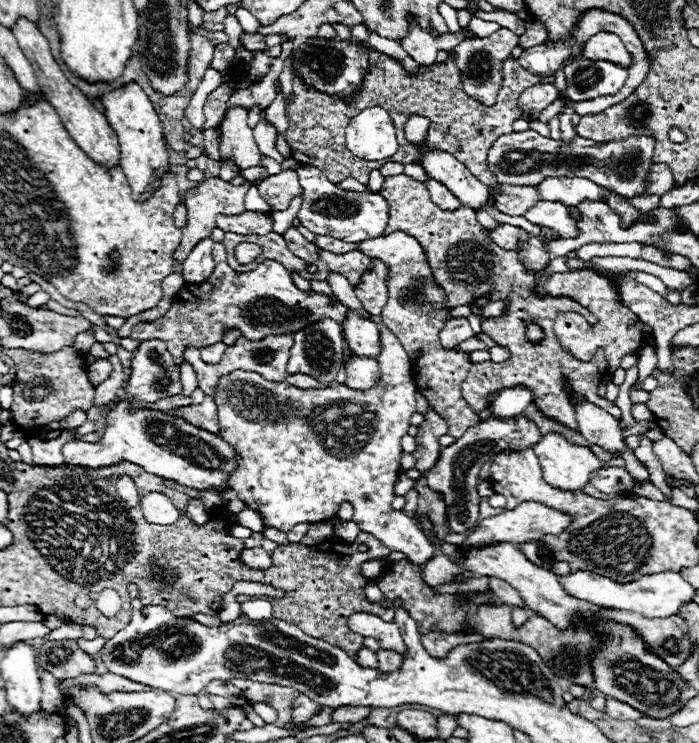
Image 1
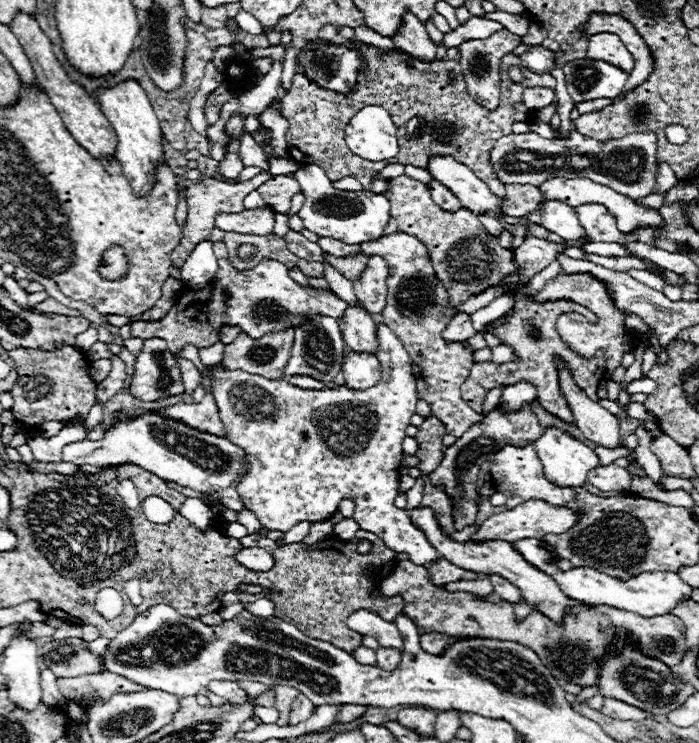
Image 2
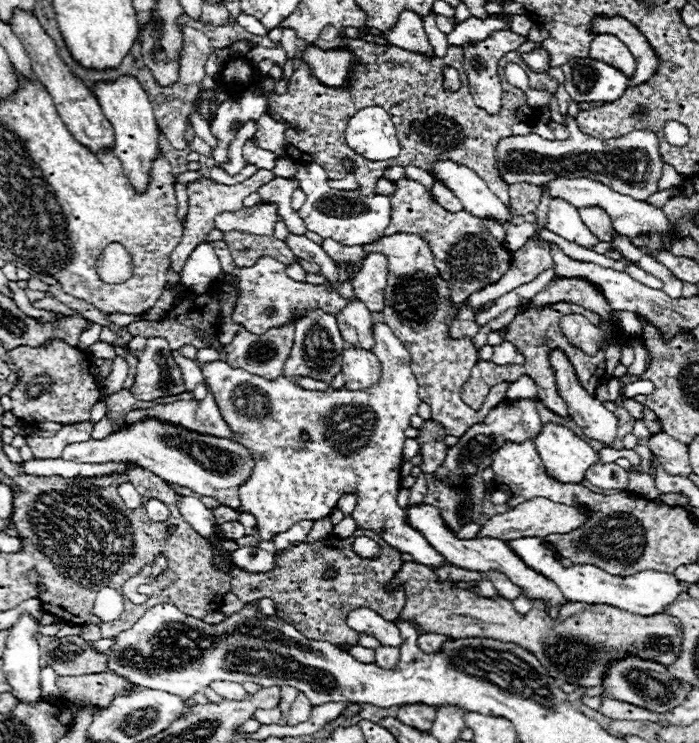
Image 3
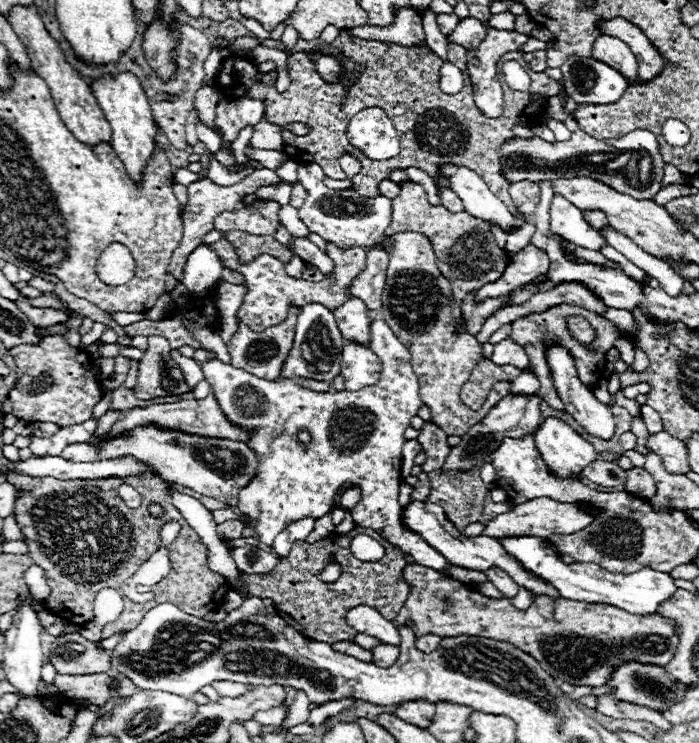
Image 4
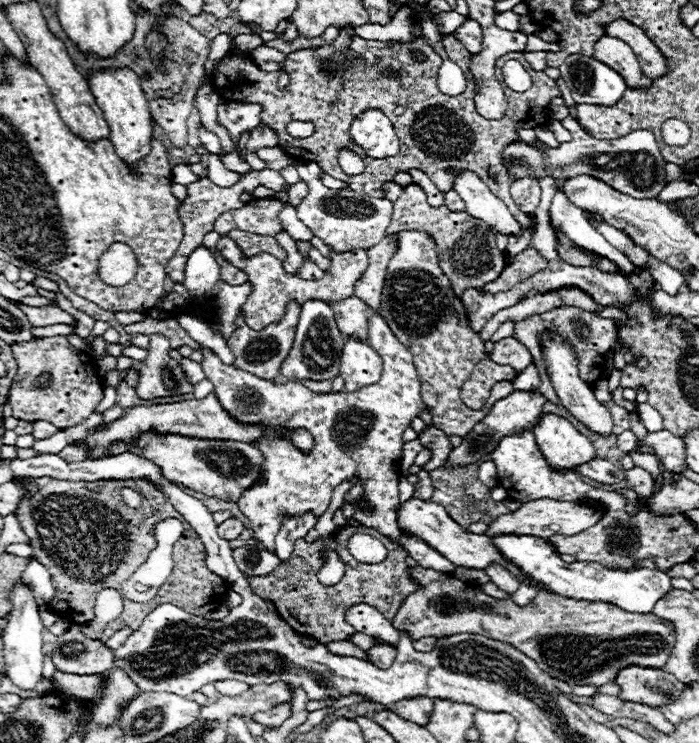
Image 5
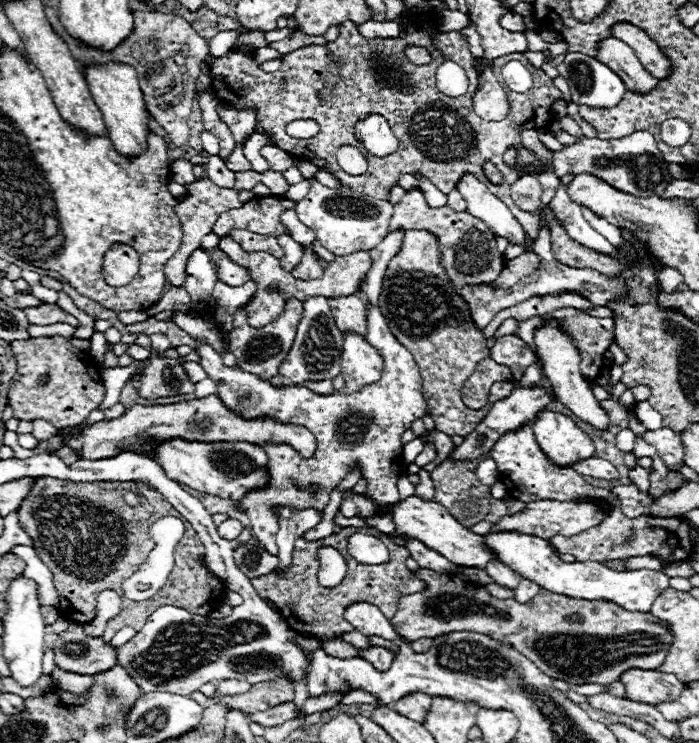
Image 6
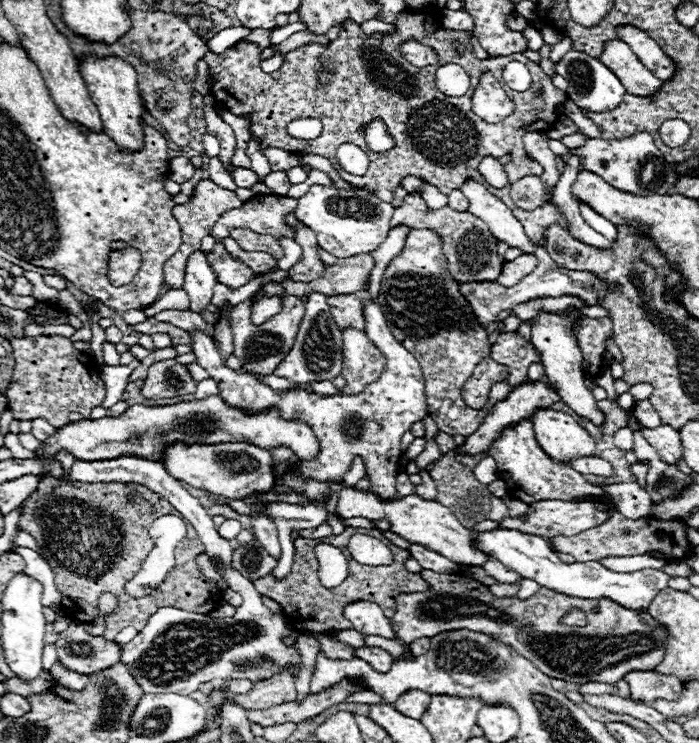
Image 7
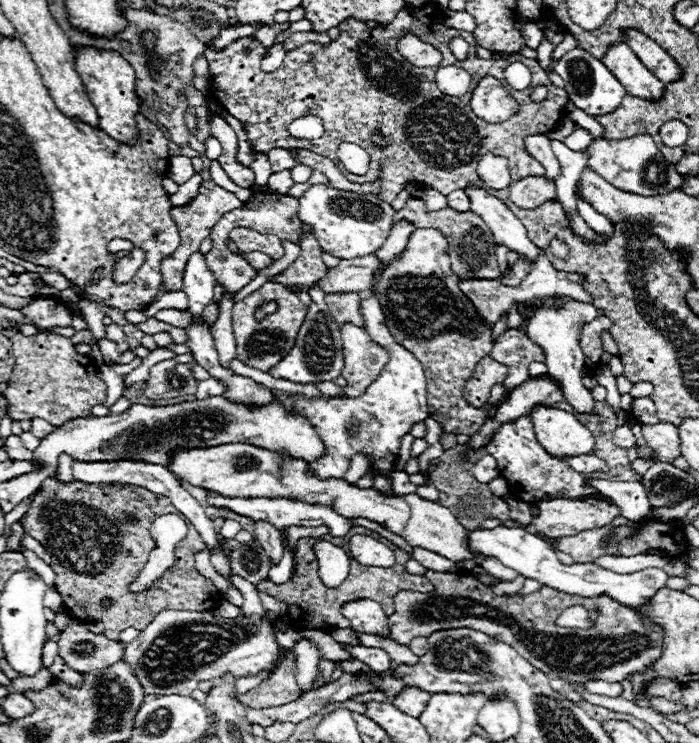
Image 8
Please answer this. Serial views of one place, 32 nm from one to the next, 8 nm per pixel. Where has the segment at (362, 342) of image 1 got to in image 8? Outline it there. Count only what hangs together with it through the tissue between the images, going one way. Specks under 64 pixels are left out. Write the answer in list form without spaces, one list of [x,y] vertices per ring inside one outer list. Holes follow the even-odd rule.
[[[342,292],[342,294],[326,294],[326,304],[336,318],[338,324],[352,322],[354,326],[364,326],[364,318],[360,314],[360,296],[354,292]]]

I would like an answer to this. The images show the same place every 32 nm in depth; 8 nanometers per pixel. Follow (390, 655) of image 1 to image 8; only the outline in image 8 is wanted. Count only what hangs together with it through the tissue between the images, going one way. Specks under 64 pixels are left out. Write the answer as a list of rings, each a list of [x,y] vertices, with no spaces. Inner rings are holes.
[[[344,644],[344,646],[350,650],[352,658],[366,662],[366,664],[368,664],[374,672],[380,672],[380,670],[390,670],[390,666],[392,666],[392,658],[390,658],[390,656],[388,656],[382,648],[348,646],[348,644]]]

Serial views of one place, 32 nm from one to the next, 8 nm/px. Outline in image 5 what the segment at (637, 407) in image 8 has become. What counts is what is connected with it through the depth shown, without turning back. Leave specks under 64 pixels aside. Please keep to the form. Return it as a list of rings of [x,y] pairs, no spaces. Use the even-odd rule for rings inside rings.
[[[646,402],[644,404],[638,404],[638,418],[648,428],[648,432],[662,430],[662,416],[652,406],[648,406]]]

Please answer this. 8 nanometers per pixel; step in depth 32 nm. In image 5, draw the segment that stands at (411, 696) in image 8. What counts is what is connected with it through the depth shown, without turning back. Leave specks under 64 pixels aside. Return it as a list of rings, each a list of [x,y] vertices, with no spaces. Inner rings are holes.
[[[410,698],[394,704],[394,712],[408,718],[410,722],[416,722],[420,726],[428,724],[428,718],[432,716],[432,700],[428,698]]]

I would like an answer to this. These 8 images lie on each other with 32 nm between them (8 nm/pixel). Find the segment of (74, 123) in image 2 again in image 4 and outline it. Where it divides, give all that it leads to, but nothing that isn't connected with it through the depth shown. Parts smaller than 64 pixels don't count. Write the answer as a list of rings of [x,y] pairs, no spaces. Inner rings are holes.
[[[14,6],[10,10],[8,22],[16,30],[16,36],[24,42],[26,52],[28,52],[30,62],[32,62],[32,70],[36,70],[36,74],[40,74],[40,78],[44,78],[44,82],[48,84],[48,90],[50,90],[50,94],[54,98],[54,104],[56,104],[56,110],[58,110],[62,122],[68,126],[68,130],[72,130],[72,134],[88,146],[98,146],[100,142],[110,144],[112,142],[112,128],[110,128],[108,120],[104,118],[90,86],[66,62],[58,42],[46,32],[46,28],[44,28],[38,12],[36,12],[36,6],[30,6],[30,8]]]

